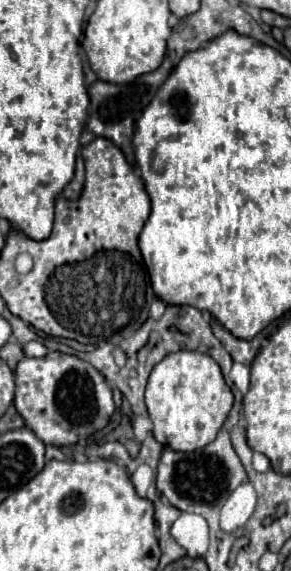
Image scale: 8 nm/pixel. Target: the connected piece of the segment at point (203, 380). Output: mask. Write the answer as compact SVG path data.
M179 350L167 354L153 368L145 390L145 402L155 440L171 450L193 452L215 440L233 406L233 392L227 386L219 364L209 354Z

